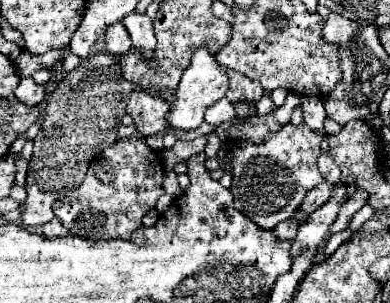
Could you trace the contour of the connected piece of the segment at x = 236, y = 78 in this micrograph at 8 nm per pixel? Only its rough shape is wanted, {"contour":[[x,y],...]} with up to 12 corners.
{"contour":[[225,69],[229,75],[227,99],[253,101],[263,93],[259,81]]}

